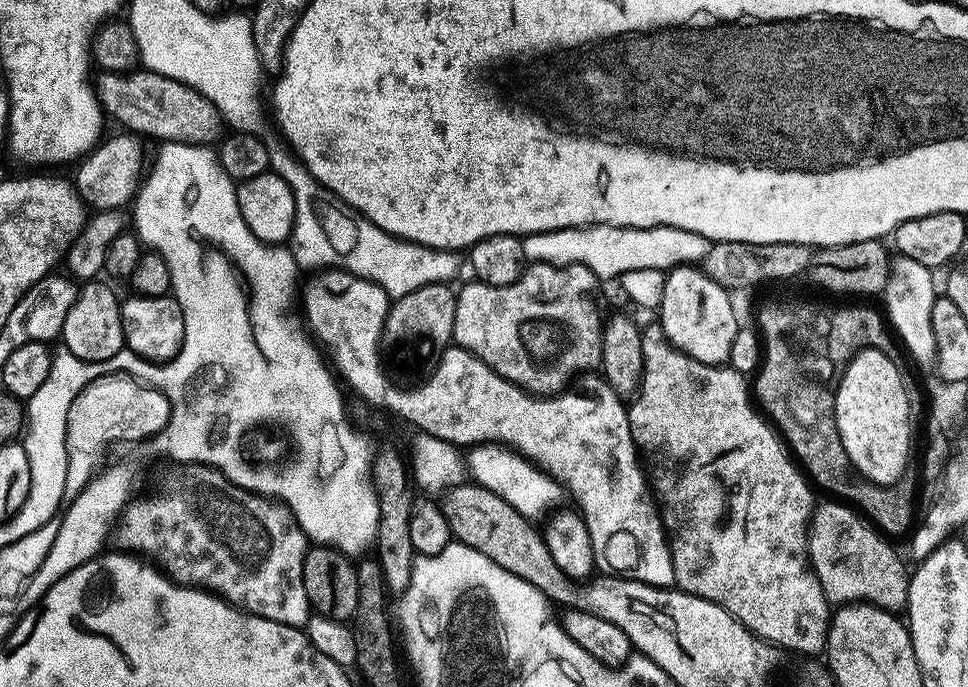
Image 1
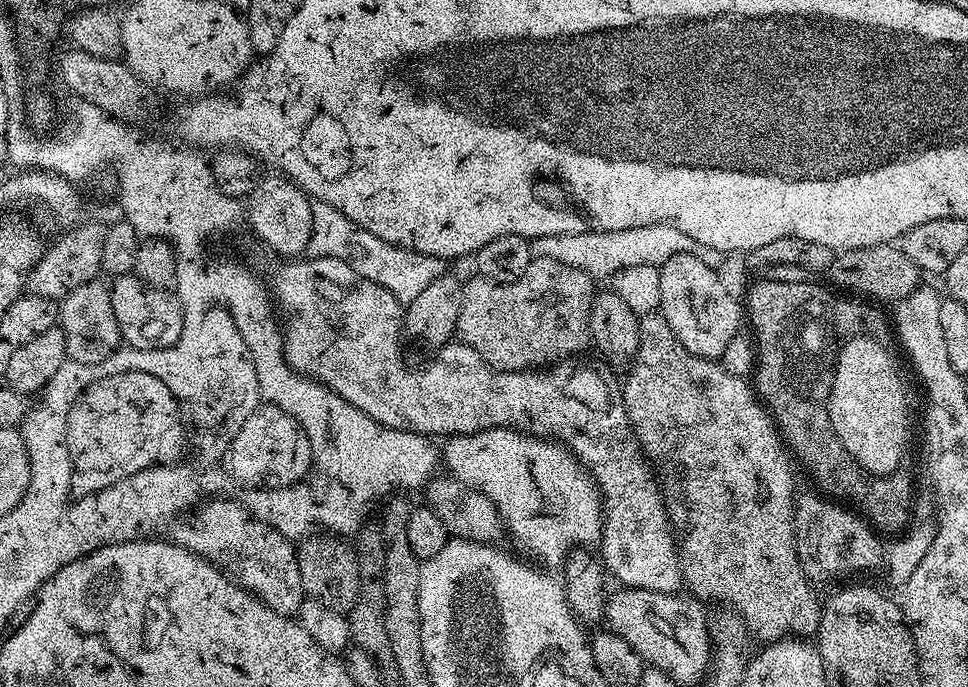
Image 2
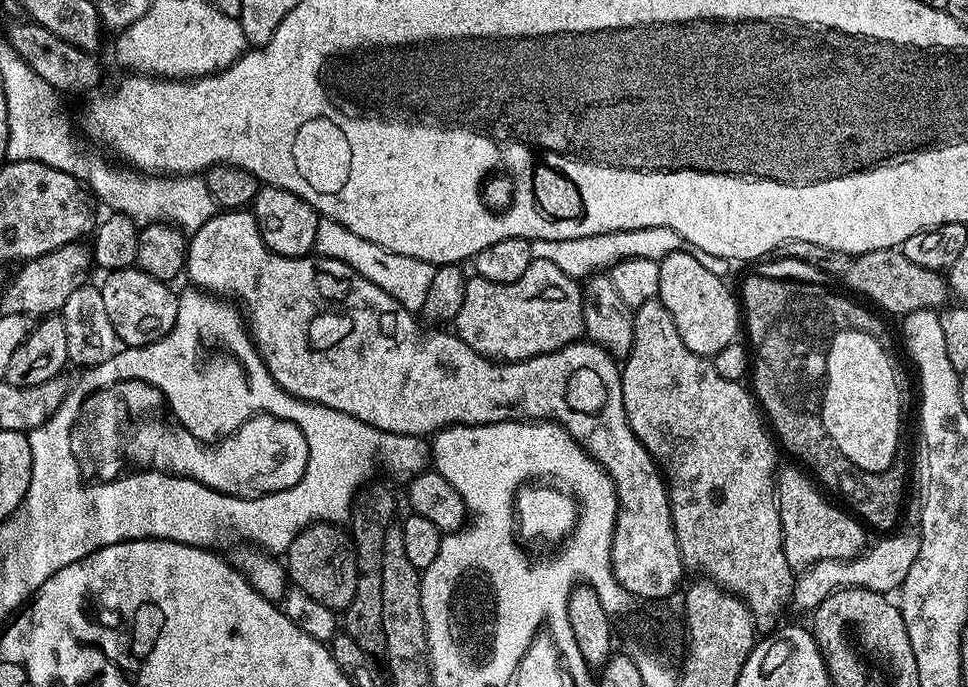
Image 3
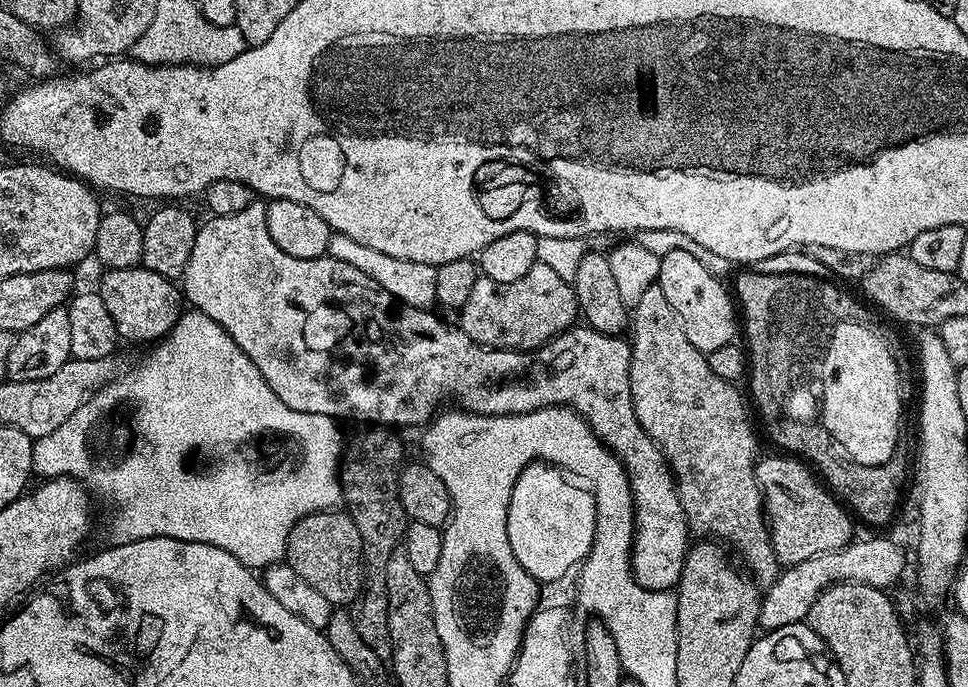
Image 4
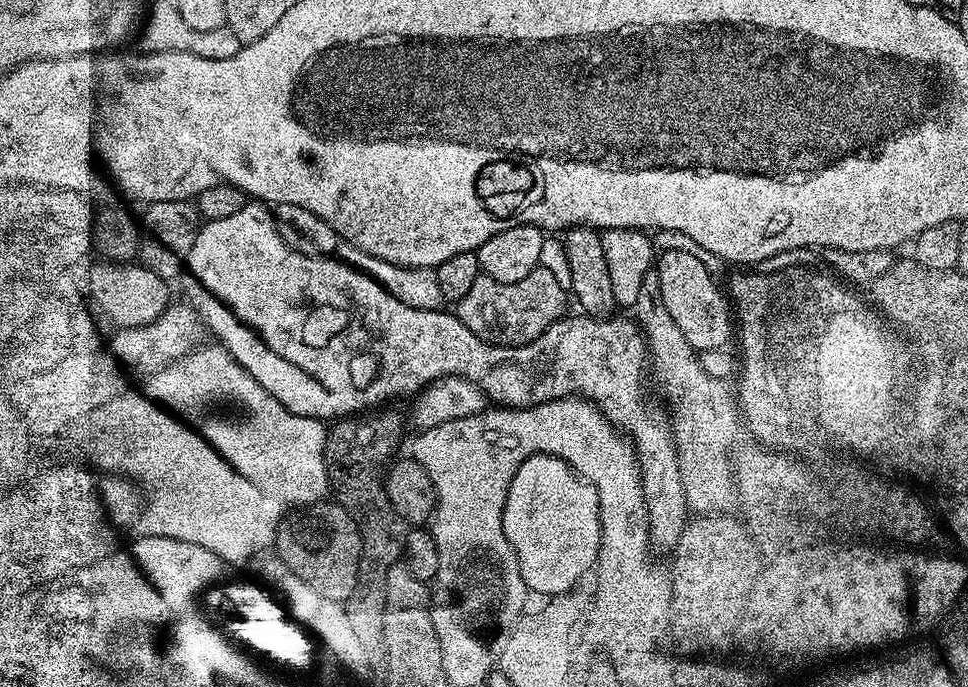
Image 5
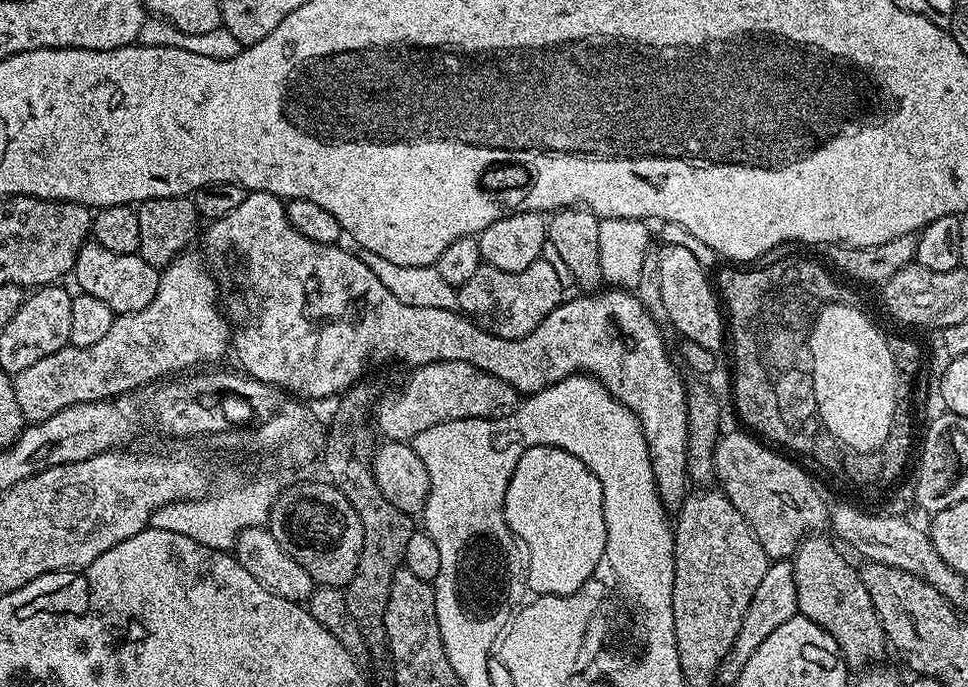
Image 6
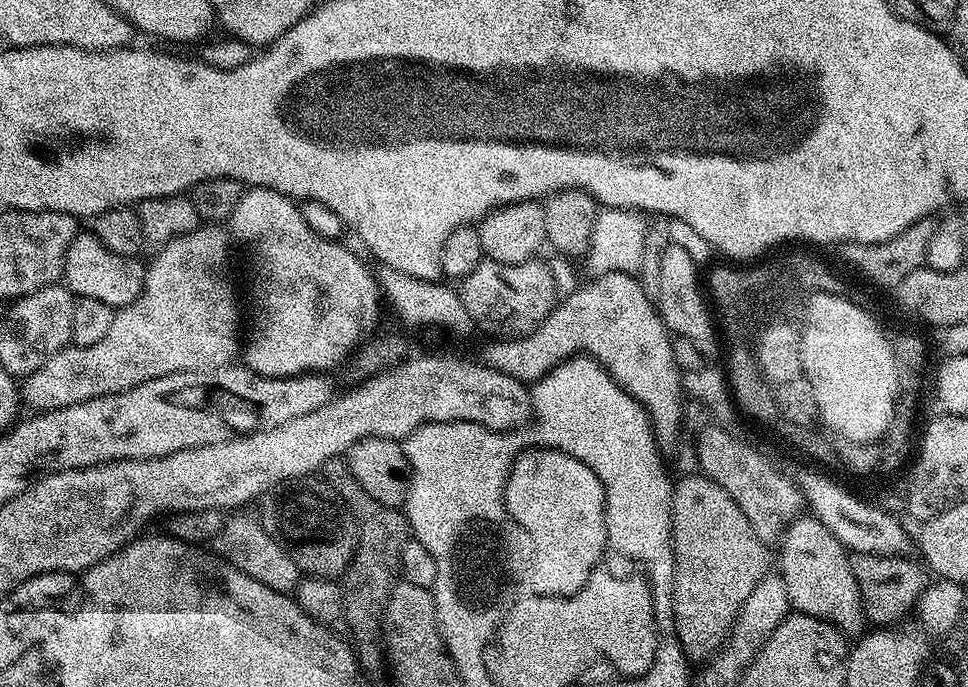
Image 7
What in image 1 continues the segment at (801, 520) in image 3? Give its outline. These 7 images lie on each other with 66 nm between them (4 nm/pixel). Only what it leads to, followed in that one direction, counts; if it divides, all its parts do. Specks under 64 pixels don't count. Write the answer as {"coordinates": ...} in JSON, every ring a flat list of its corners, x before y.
{"coordinates":[[832,502,832,503,836,503,836,504,820,504,820,503,817,503,815,505,815,507,813,507,812,517,808,522,808,563,811,564,812,571,815,572,816,577,818,578,818,582,822,586,822,590,826,594,826,598,828,599,829,605,839,606,841,604,854,604,854,603,857,603,857,602,863,602,863,603,866,603,866,604,876,604,879,608,887,608,889,612,899,613,901,611,901,609,903,609,905,607,905,605,907,605,907,603,908,603,908,581,910,579,909,569,907,569,907,570,904,569,905,561,902,559,902,556,901,556,902,561,900,561,899,554,896,553,895,550,892,549,890,545,888,545,888,544,891,544,891,543,889,543,889,541,887,539,885,539,885,537,883,535,881,535,881,533,879,531,877,531,877,529,875,527,873,527,873,525,871,523,869,523,869,521,867,519,865,519,865,517,863,515,861,515,861,513,857,512,855,508,849,506,847,503,844,503,844,502]]}

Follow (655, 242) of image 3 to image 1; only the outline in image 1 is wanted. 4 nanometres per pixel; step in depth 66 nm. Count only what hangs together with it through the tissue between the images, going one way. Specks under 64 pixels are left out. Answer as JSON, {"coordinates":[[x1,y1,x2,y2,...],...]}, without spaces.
{"coordinates":[[591,224,588,228,563,228,553,232,529,232,523,237,526,258,534,264,581,264,592,271,601,281,618,278,618,288,625,301,630,299,630,280,626,273,630,270,662,270,667,273,681,266,699,265,708,255,713,241,702,238,702,234,694,234,690,230,682,230,674,226,658,226,657,228,619,228,605,224]]}

